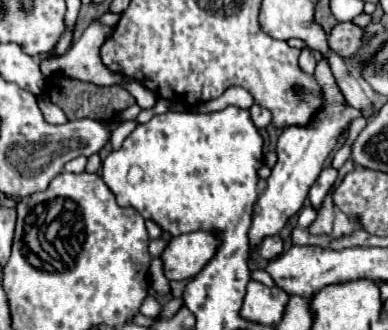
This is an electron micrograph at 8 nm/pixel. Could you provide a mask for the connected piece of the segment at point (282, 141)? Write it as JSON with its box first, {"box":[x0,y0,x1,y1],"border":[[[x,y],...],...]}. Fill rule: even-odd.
{"box":[248,59,363,247],"border":[[[324,59],[318,61],[314,77],[318,79],[318,83],[322,85],[322,91],[324,91],[324,109],[312,119],[312,123],[308,127],[288,127],[282,131],[282,135],[278,139],[278,149],[276,149],[278,151],[278,163],[272,167],[272,173],[268,177],[268,187],[258,197],[258,201],[256,201],[258,209],[254,209],[254,215],[252,215],[252,225],[248,231],[252,247],[258,245],[266,235],[280,233],[284,223],[296,211],[300,211],[302,203],[308,197],[310,187],[318,179],[330,151],[334,149],[342,127],[348,125],[352,119],[363,115],[358,109],[348,107],[344,97],[340,97],[340,89],[336,89],[336,81],[334,81],[330,67]]]}

